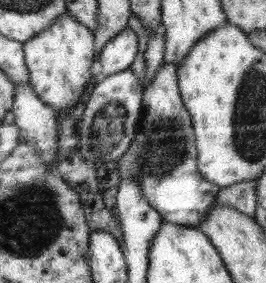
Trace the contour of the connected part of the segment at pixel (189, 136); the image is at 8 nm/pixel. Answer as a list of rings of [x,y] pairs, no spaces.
[[[165,61],[143,87],[142,106],[134,138],[127,152],[119,158],[119,174],[140,184],[148,202],[165,221],[199,227],[217,201],[221,188],[200,173],[194,122],[191,111],[184,106],[178,68],[174,63]]]

